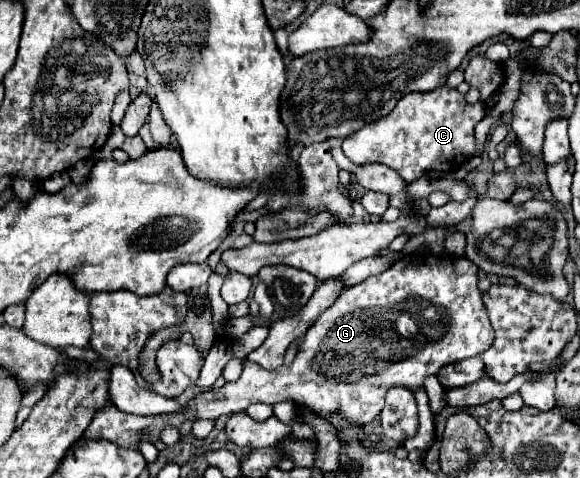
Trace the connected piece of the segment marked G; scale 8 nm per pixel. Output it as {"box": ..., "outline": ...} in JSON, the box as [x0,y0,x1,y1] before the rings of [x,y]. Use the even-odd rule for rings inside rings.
{"box":[85,254,493,448],"outline":[[[407,254],[395,260],[389,270],[343,290],[335,304],[307,330],[291,364],[263,370],[247,360],[237,382],[219,390],[203,390],[189,400],[189,410],[179,418],[139,418],[107,406],[95,414],[85,436],[139,448],[143,440],[159,438],[165,424],[179,428],[185,420],[217,420],[243,412],[255,402],[277,404],[281,400],[307,404],[317,414],[339,412],[343,418],[367,426],[383,408],[387,386],[401,384],[413,392],[423,386],[425,376],[437,374],[447,362],[471,358],[471,354],[481,354],[491,346],[493,330],[483,310],[477,280],[477,266],[463,256]]]}

